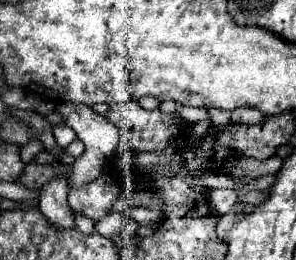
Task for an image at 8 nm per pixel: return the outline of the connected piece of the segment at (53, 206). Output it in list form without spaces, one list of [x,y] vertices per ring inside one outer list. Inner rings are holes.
[[[56,180],[56,182],[46,184],[40,194],[38,208],[56,230],[76,228],[74,212],[70,210],[70,206],[66,202],[66,192],[68,192],[66,186],[68,186],[66,180]]]

